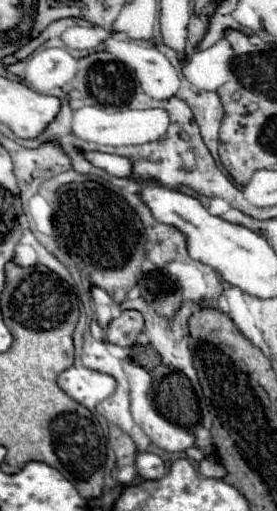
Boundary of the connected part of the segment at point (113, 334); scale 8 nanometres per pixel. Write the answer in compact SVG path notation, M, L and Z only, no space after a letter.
M124 310L106 328L106 340L118 346L132 346L142 328L144 328L142 314L138 310Z

